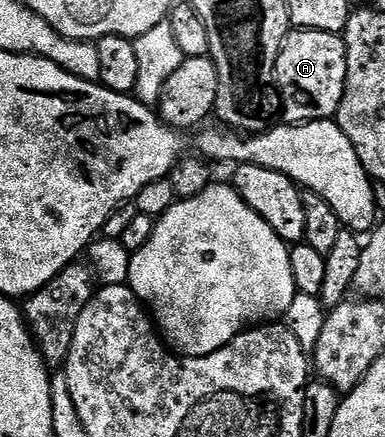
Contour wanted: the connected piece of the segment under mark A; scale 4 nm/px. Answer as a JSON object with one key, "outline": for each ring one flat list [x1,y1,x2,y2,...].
{"outline":[[293,29,277,60,277,87,283,113,290,122,328,121,336,118,347,83,347,51,344,36,327,31]]}

